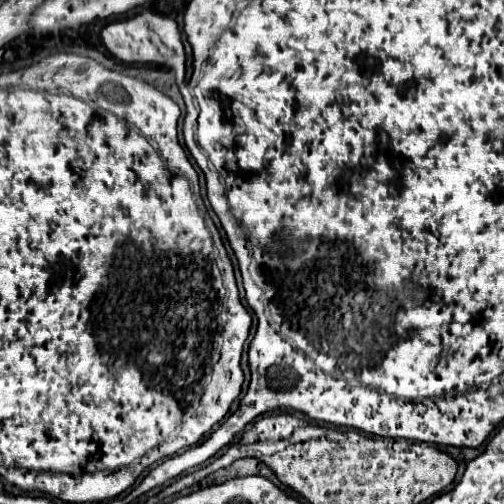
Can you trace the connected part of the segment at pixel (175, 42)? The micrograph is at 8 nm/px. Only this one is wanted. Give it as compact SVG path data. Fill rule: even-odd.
M143 12L127 19L119 19L115 22L111 22L109 26L105 26L101 30L101 40L103 44L107 46L107 50L111 52L111 55L122 63L153 63L165 66L165 64L175 72L175 80L177 84L186 84L185 72L186 72L186 54L181 42L181 31L179 25L175 20L171 18L165 18L165 16L157 16L154 12Z

